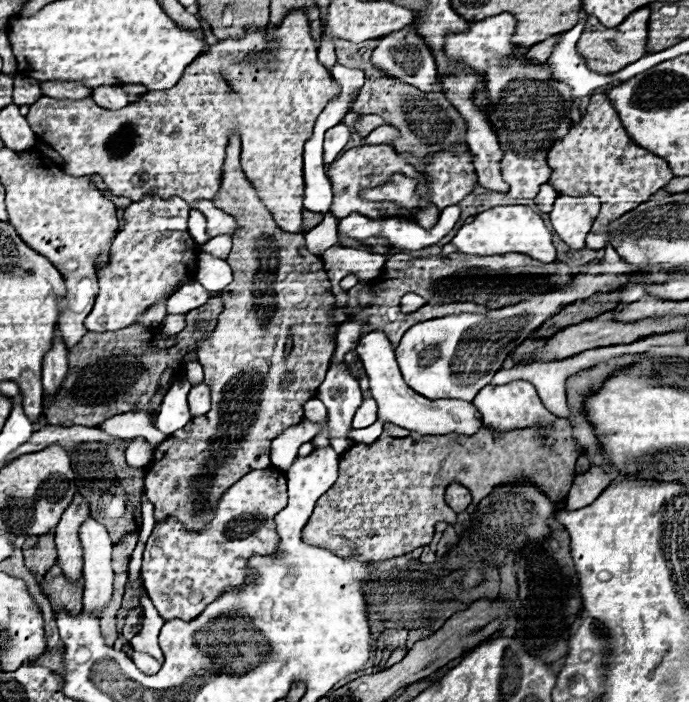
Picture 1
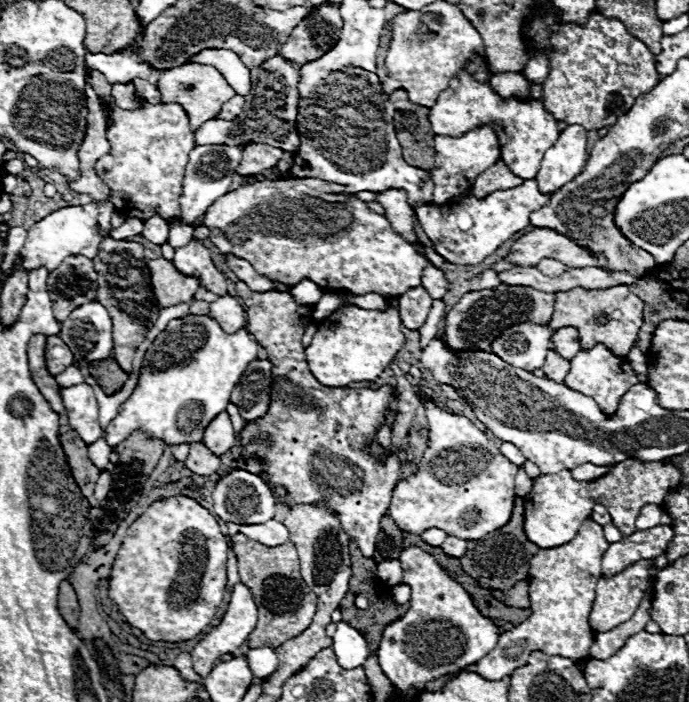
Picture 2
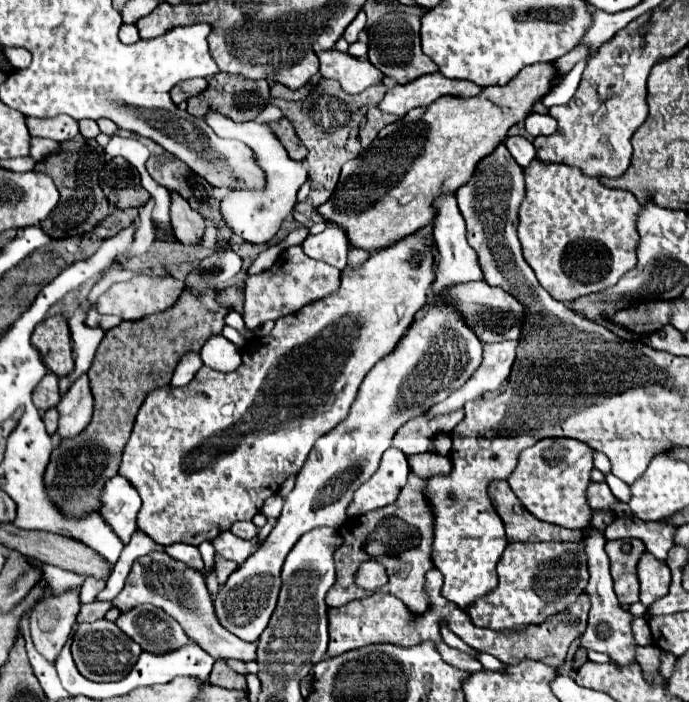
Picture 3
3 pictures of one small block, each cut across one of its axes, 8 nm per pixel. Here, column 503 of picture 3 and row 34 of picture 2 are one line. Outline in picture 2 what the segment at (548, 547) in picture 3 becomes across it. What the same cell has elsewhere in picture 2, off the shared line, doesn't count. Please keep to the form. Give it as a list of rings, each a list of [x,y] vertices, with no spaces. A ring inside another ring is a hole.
[[[602,14],[590,16],[586,26],[576,24],[552,24],[552,54],[550,54],[550,76],[546,76],[542,84],[542,102],[546,110],[566,124],[580,124],[586,130],[600,130],[610,128],[618,116],[630,110],[638,94],[648,92],[662,80],[662,76],[656,70],[656,58],[654,54],[628,30],[622,26],[616,18],[604,18]]]

